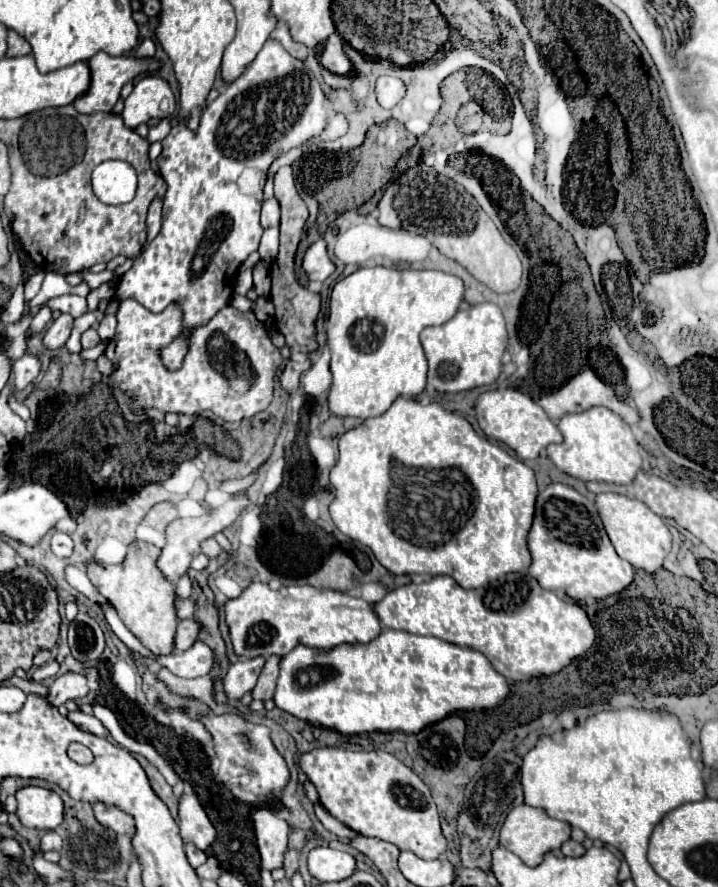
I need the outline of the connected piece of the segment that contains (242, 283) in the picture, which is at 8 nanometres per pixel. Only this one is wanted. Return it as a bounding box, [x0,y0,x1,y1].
[234,268,253,295]

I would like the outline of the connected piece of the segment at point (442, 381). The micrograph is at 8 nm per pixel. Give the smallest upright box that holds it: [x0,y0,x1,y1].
[420,302,508,392]

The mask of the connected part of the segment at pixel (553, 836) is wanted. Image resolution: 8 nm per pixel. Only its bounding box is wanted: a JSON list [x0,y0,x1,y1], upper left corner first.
[500,804,570,866]

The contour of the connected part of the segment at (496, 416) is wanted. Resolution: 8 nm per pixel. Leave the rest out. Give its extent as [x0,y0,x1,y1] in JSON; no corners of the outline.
[474,388,562,460]

